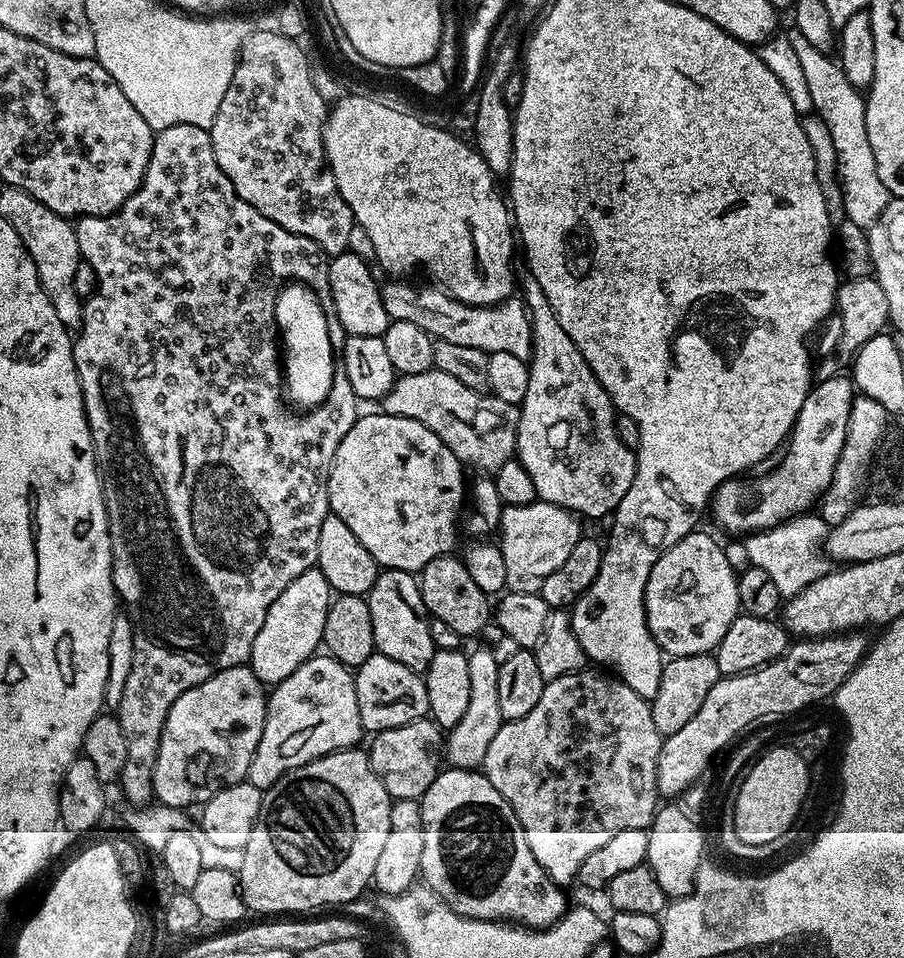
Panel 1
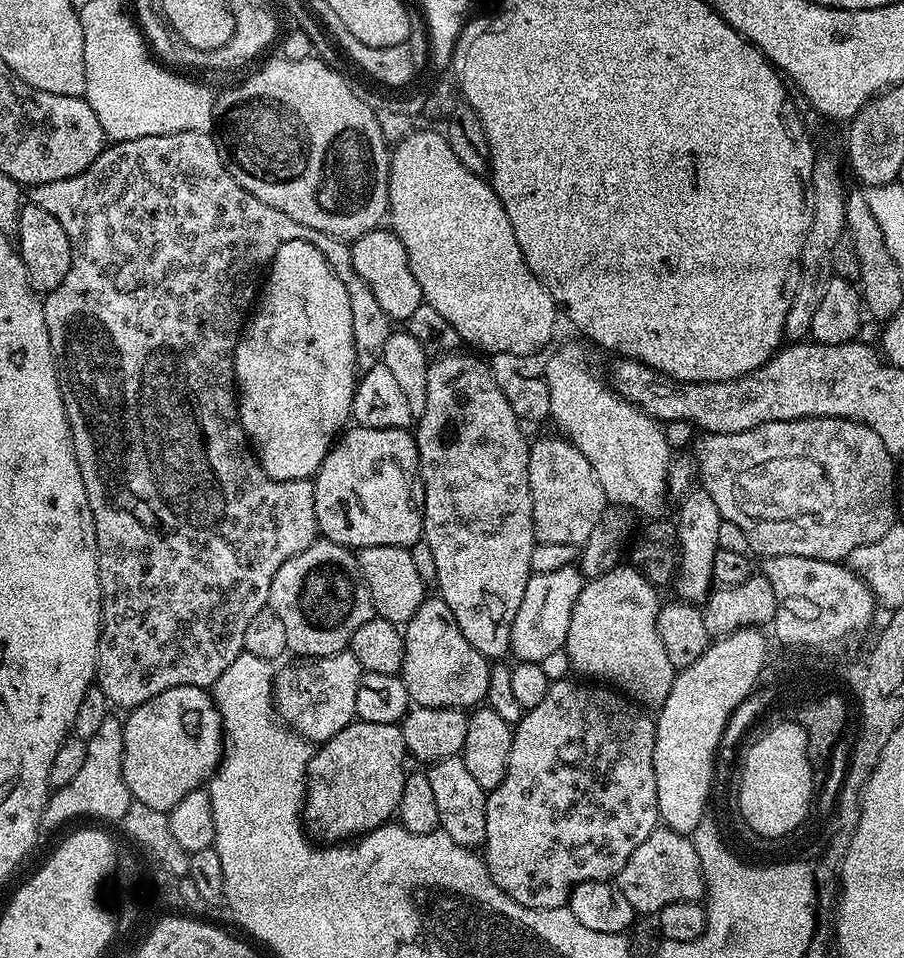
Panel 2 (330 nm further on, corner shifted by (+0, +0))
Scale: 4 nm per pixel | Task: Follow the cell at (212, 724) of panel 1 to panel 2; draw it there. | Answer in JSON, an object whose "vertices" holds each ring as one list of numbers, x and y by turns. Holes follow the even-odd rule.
{"vertices":[[174,686,142,706,131,709,123,717,124,749,122,750,122,778,130,790,133,801,145,803,154,810,167,813,169,808,178,806,186,794,201,787,216,771,224,754,224,724,211,695,198,686]]}

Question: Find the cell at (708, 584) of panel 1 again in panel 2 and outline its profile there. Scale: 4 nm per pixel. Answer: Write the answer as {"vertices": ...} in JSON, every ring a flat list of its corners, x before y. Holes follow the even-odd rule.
{"vertices":[[692,490,679,501,680,513,674,516,678,563,674,577,675,595,681,600,700,602,707,597,712,583,712,563,718,548,718,526,720,511,714,506,714,498,703,490]]}

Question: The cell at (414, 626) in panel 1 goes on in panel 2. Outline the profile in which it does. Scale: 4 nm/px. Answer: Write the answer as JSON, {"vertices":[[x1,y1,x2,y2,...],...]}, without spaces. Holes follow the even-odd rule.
{"vertices":[[425,598,402,631,404,657,399,675,415,707,472,710,487,697,491,676,489,657,466,642,466,634,458,630,458,622,454,622,454,614,444,600]]}

